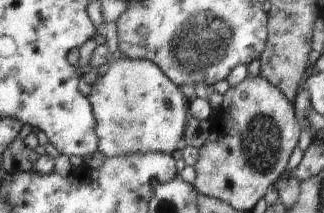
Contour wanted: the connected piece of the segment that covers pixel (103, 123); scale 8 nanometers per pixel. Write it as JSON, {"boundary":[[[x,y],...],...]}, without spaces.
{"boundary":[[[122,56],[97,77],[89,100],[96,113],[100,151],[107,157],[147,151],[172,154],[183,138],[187,100],[153,61]]]}

